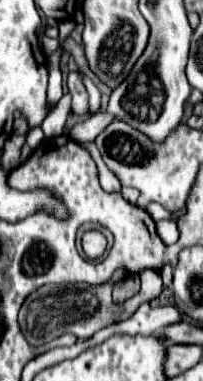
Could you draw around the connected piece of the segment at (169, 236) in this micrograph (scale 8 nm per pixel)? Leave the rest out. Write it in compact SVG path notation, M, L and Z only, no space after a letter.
M162 220L157 222L156 230L157 233L159 233L159 237L163 239L165 245L173 245L173 243L177 243L177 239L179 239L179 230L173 221Z

